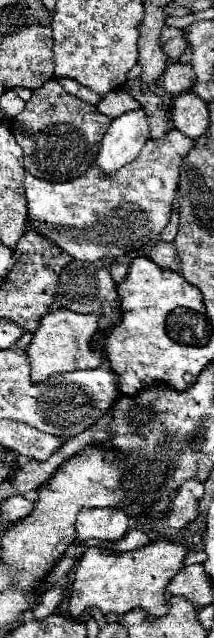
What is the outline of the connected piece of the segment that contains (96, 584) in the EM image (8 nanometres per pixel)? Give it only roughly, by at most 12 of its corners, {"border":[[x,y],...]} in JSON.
{"border":[[166,539],[126,553],[88,547],[70,617],[84,609],[164,617],[164,587],[186,547]]}

